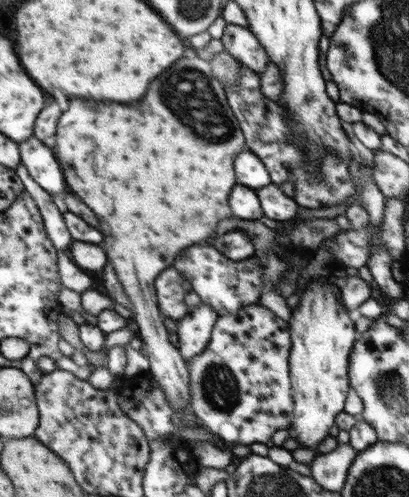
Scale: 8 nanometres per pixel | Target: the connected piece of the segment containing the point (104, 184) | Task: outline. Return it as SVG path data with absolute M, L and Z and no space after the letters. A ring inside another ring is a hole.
M182 57L182 63L174 63L174 67L158 75L156 81L150 83L148 93L140 101L130 103L130 107L92 99L70 99L70 107L60 115L58 121L54 147L56 159L62 167L68 187L96 213L102 231L108 235L104 237L102 247L134 304L137 335L150 361L147 373L156 379L158 387L168 397L168 403L178 413L193 413L190 376L187 362L169 340L170 333L158 307L154 279L160 271L172 265L174 255L190 245L206 241L222 219L232 217L228 195L236 185L234 157L246 149L243 132L228 103L223 85L212 74L209 63L200 57Z

